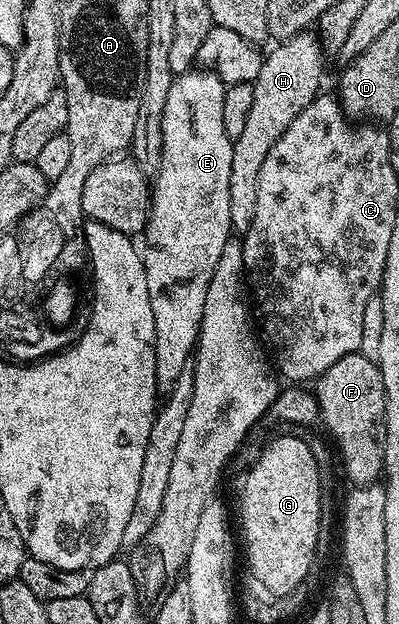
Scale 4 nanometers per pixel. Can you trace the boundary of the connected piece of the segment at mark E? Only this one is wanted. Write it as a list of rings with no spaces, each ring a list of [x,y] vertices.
[[[201,67],[188,73],[179,73],[173,78],[173,85],[165,100],[163,117],[163,153],[162,166],[159,167],[156,178],[152,183],[152,196],[150,199],[150,219],[146,222],[144,238],[150,244],[150,250],[145,250],[146,278],[148,279],[148,295],[152,303],[152,319],[154,320],[154,354],[156,355],[156,379],[158,388],[169,391],[174,381],[180,379],[180,371],[184,371],[191,364],[192,354],[198,344],[198,332],[202,326],[204,303],[208,299],[208,283],[212,283],[212,275],[216,271],[216,263],[220,263],[220,255],[224,251],[224,243],[232,235],[230,223],[230,208],[228,207],[228,179],[232,175],[232,138],[224,131],[224,95],[226,86],[215,73]]]

